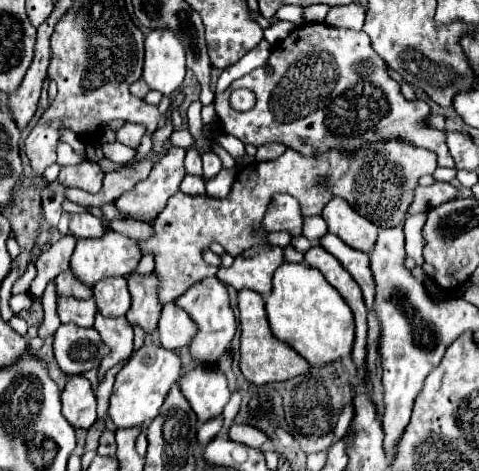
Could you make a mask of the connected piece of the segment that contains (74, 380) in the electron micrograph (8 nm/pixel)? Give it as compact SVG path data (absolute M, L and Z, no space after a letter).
M69 375L65 389L61 393L63 403L63 415L65 419L77 429L89 429L95 419L95 393L91 389L91 383L83 375Z

